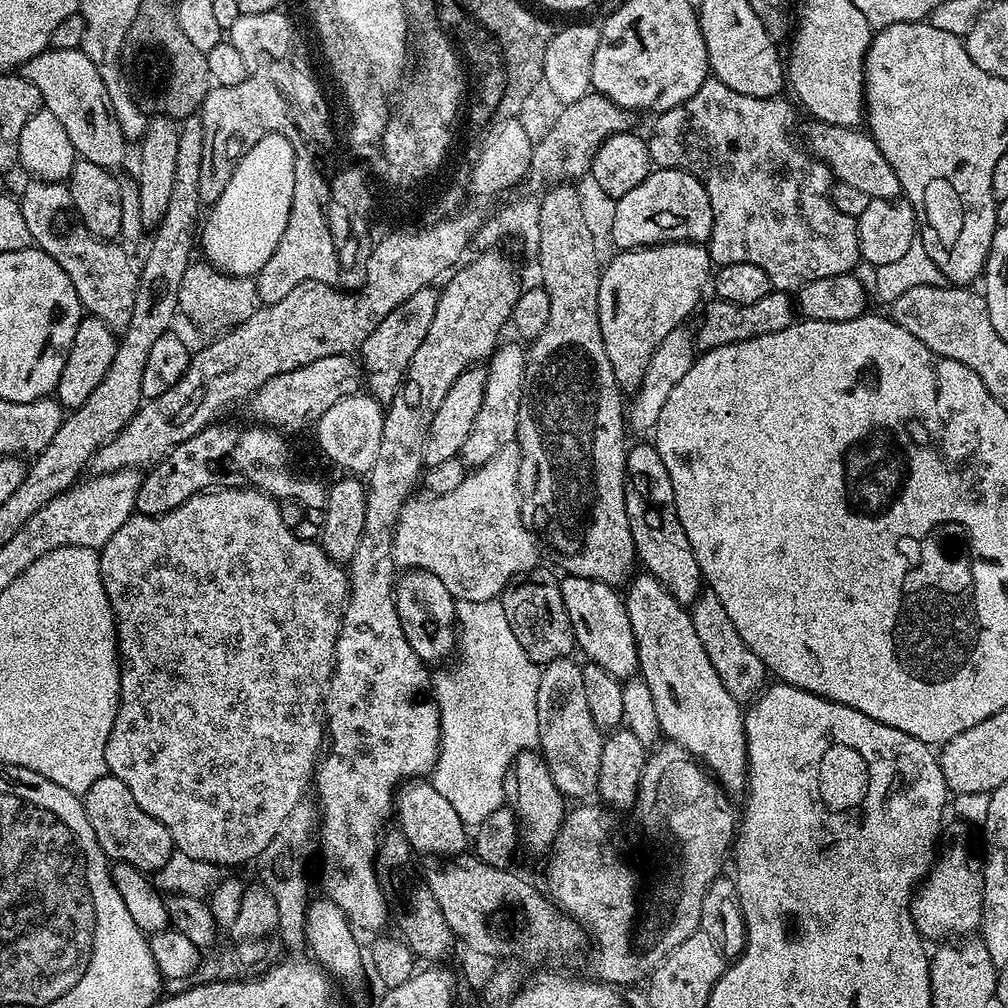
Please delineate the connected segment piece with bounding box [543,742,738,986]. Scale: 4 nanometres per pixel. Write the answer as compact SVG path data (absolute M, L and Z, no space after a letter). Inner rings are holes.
M664 742L651 749L649 758L644 763L644 774L640 779L640 789L636 795L636 803L634 805L634 813L636 812L637 820L636 840L632 840L628 844L628 856L633 860L632 868L624 861L623 834L620 832L612 832L616 828L617 813L615 811L609 810L607 807L596 803L597 805L588 804L585 808L576 808L573 812L571 809L571 811L565 815L564 822L560 827L560 832L556 835L556 841L552 844L546 856L548 865L544 868L545 885L543 884L543 887L546 889L547 895L550 897L553 904L557 904L559 908L563 908L573 920L583 926L587 933L590 933L590 936L592 934L593 938L596 939L597 974L595 973L595 975L599 977L603 983L613 986L621 986L620 984L632 984L628 986L636 986L639 985L636 984L639 980L641 980L641 982L647 981L649 977L651 977L652 971L655 970L677 946L682 942L686 942L686 938L690 938L695 932L701 931L700 919L702 918L703 899L706 897L706 892L710 890L711 884L725 871L723 870L724 859L726 859L727 856L729 859L730 849L733 847L734 841L738 836L738 808L737 805L736 808L732 805L732 800L733 797L725 792L715 776L700 763L697 757L691 756L682 746L678 746L671 742Z

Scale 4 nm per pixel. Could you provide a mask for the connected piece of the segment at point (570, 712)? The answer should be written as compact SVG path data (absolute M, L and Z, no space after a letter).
M565 658L543 665L538 686L538 748L548 762L552 781L566 798L596 792L605 738L605 733L590 714L590 705L586 703L582 667L573 660Z

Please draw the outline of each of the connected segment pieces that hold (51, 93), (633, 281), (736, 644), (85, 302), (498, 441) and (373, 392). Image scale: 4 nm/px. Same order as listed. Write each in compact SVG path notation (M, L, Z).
M75 48L39 52L37 56L30 58L28 63L19 65L18 72L31 84L38 86L44 99L44 108L50 114L54 114L58 122L62 122L66 134L70 134L70 142L77 157L94 162L103 168L116 170L124 160L126 141L112 112L106 85L98 75L94 62L86 58L83 50Z
M677 242L674 244L649 244L647 248L629 248L615 253L612 261L603 265L598 286L598 322L602 330L602 342L606 346L606 358L614 370L616 383L625 393L635 393L640 387L654 350L670 334L681 327L684 319L701 303L704 287L709 287L710 273L714 265L704 244Z
M710 590L701 591L699 598L690 606L694 631L698 633L698 639L702 646L706 646L706 658L710 658L710 666L718 670L718 678L722 678L722 686L730 690L730 698L734 698L736 703L744 706L755 701L756 697L764 691L766 687L766 669L758 654L742 642L738 630L734 630L734 622L726 615L726 610L722 602Z
M35 178L27 181L24 193L18 196L22 218L26 218L26 230L30 230L35 247L41 248L62 270L66 270L74 290L78 290L81 309L89 316L97 316L113 332L123 333L130 326L130 314L134 311L137 265L119 248L119 243L100 240L82 222L70 198L67 183L49 182Z
M501 343L493 351L486 367L486 394L482 394L482 410L478 410L478 418L474 418L470 434L462 446L460 456L465 465L479 466L486 463L502 446L513 443L516 439L516 427L518 426L518 414L524 401L524 375L528 358L523 343Z
M429 286L410 294L406 302L402 302L366 338L366 342L358 349L358 359L362 365L366 381L367 395L372 396L387 406L398 394L404 375L408 373L410 362L414 358L414 350L422 346L422 338L430 331L430 322L434 322L434 310L438 310L439 291Z

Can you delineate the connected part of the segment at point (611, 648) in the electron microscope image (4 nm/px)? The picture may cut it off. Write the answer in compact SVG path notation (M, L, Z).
M570 575L561 579L560 586L579 651L582 650L591 663L602 666L615 677L621 680L633 679L639 671L637 644L619 591L613 585L596 579Z

